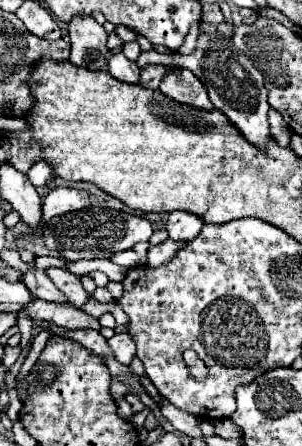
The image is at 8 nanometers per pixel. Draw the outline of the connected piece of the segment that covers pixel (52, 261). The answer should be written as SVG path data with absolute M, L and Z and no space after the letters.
M39 256L31 263L31 266L41 271L45 271L49 267L57 267L63 270L67 270L66 265L62 262L62 260L63 259L61 258L51 256Z

